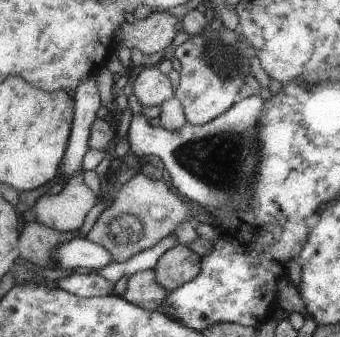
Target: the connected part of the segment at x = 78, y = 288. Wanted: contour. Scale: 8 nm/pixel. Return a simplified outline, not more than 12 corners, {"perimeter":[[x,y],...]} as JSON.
{"perimeter":[[74,271],[56,282],[79,298],[113,295],[115,283]]}

